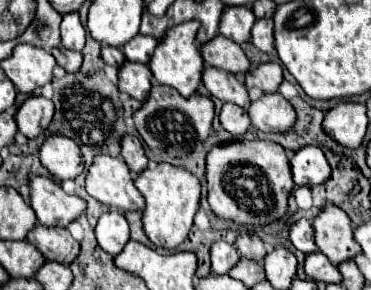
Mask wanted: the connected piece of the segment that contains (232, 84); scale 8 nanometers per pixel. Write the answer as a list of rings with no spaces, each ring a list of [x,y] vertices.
[[[206,66],[202,70],[202,84],[208,88],[208,92],[222,100],[222,102],[232,102],[238,106],[244,106],[250,102],[248,90],[226,70],[216,70],[212,66]]]

